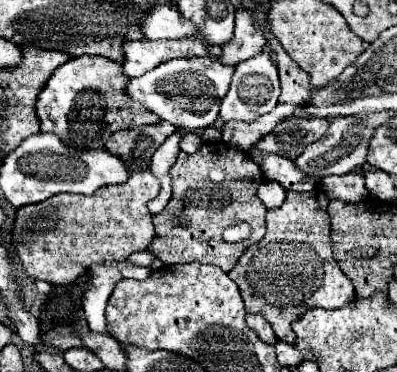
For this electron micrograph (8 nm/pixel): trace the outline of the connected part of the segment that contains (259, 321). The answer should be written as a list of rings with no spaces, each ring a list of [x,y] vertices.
[[[251,314],[251,316],[247,316],[247,324],[249,324],[249,328],[255,330],[255,334],[257,334],[261,340],[265,340],[267,344],[275,344],[275,342],[277,342],[275,332],[271,330],[269,322],[267,322],[263,316]]]

